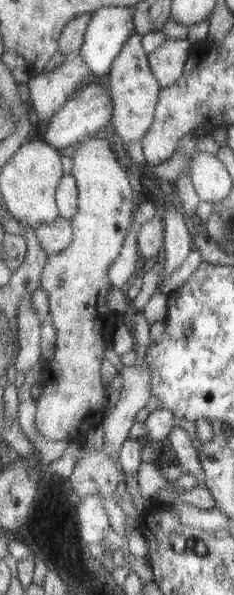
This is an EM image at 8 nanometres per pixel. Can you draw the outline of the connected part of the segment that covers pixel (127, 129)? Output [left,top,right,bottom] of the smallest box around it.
[107,34,163,147]

